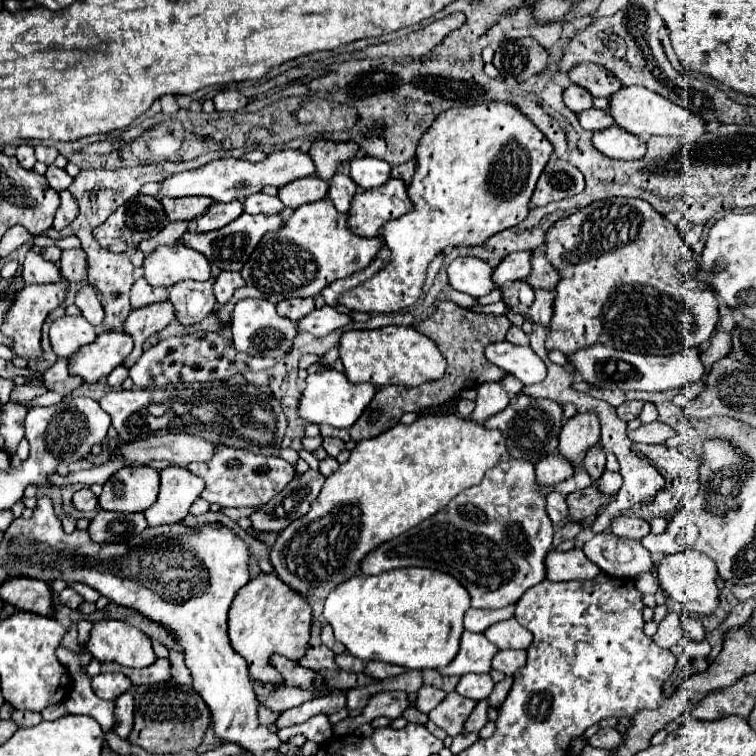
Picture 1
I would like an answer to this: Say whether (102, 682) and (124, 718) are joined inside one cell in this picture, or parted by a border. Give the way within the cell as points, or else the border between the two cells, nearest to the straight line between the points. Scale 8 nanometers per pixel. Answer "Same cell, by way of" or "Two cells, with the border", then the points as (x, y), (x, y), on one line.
Two cells, with the border (115, 702), (121, 695), (124, 695), (127, 691), (133, 690)

